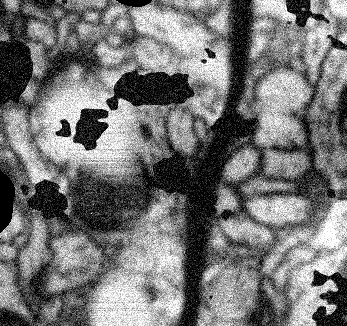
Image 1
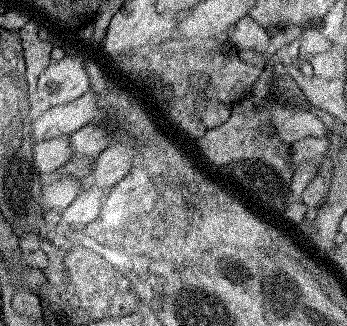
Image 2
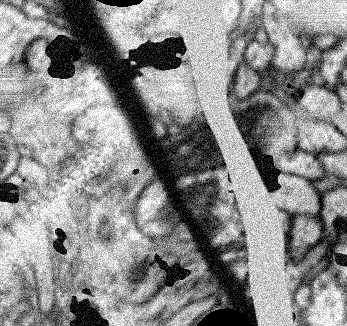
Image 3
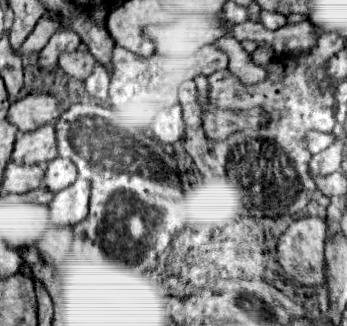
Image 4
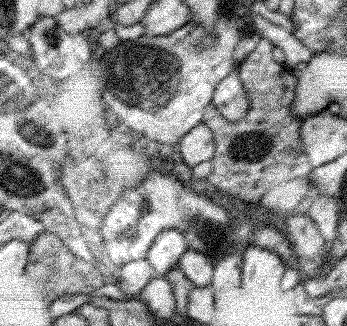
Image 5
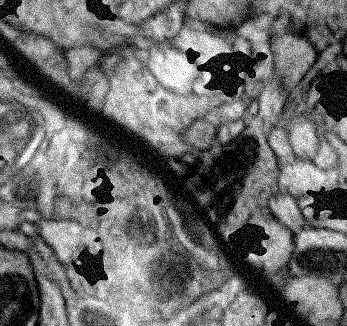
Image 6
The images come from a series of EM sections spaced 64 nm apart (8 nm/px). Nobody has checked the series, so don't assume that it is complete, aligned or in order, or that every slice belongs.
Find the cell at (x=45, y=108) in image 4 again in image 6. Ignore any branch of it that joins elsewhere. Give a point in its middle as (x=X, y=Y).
(x=306, y=143)

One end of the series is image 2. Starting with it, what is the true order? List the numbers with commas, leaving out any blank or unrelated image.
2, 5, 1, 4, 3, 6

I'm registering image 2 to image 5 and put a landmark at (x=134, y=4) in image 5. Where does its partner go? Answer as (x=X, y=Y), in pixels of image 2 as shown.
(x=329, y=175)

